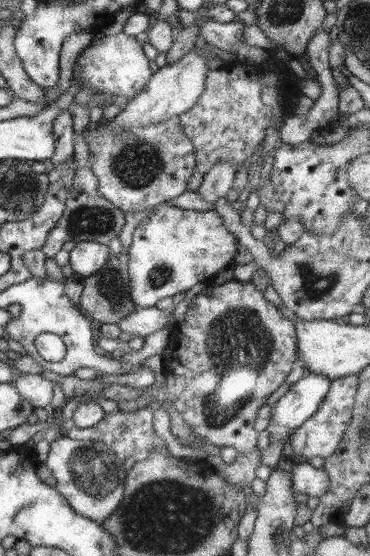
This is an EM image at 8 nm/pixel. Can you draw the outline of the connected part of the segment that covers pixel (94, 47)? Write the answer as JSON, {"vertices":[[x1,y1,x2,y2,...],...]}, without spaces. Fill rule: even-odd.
{"vertices":[[119,32,91,40,91,43,77,56,71,75,85,89,104,95,121,95,130,100,137,95,149,81,151,69,149,61,141,50,141,45,133,36]]}

